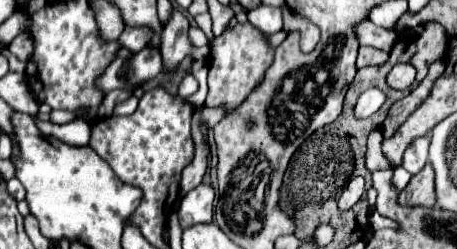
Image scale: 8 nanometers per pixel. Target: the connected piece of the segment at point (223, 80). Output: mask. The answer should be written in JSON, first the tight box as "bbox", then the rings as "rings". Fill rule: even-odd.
{"bbox":[206,24,274,112],"rings":[[[236,24],[232,30],[224,30],[212,42],[210,72],[208,72],[208,96],[206,106],[226,106],[228,112],[238,108],[252,88],[262,80],[264,70],[272,64],[274,50],[266,44],[264,34],[252,24]]]}

